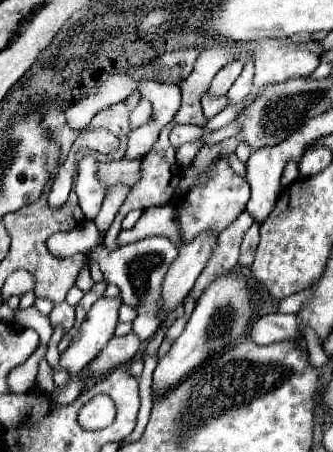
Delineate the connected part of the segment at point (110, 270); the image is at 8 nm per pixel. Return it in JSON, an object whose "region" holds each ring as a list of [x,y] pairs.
{"region":[[[144,237],[140,241],[134,241],[130,245],[118,247],[114,251],[108,251],[106,245],[98,245],[94,251],[90,251],[88,261],[98,263],[100,271],[104,273],[104,279],[108,283],[114,283],[122,291],[122,299],[128,305],[136,305],[140,315],[134,319],[132,331],[138,335],[140,341],[150,339],[158,329],[158,305],[160,305],[160,287],[164,281],[164,275],[170,267],[170,263],[176,259],[178,247],[166,239],[166,237]]]}

